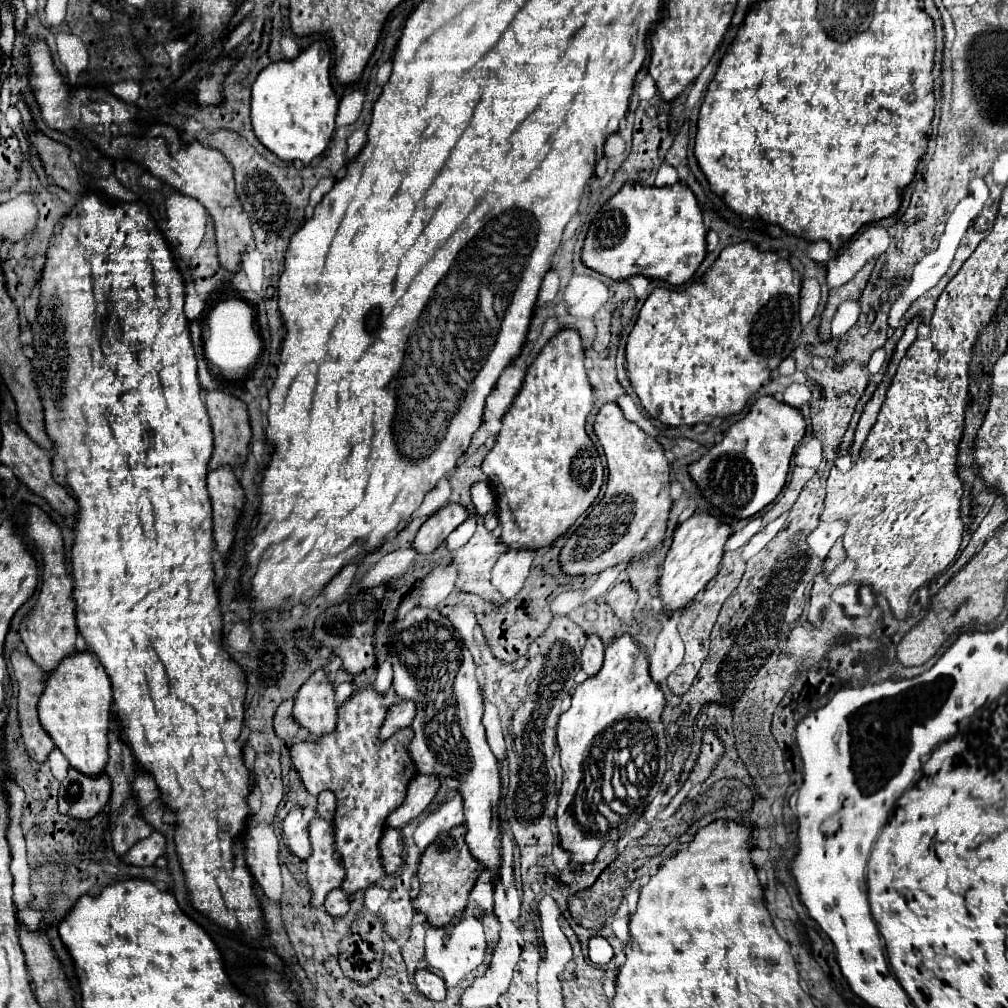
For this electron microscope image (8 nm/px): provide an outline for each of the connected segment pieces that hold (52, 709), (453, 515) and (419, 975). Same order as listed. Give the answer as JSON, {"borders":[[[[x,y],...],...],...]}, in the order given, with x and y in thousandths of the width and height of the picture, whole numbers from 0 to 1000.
{"borders":[[[[90,647],[64,653],[55,669],[49,669],[39,694],[39,714],[70,762],[80,768],[98,770],[106,760],[106,720],[110,714],[110,679],[104,663]]],[[[457,500],[439,502],[416,524],[410,542],[418,550],[428,550],[463,512],[465,510]]],[[[416,962],[416,964],[412,964],[410,974],[412,974],[414,982],[416,982],[422,990],[432,992],[432,994],[441,992],[443,980],[441,980],[441,974],[439,974],[438,968],[434,968],[434,966],[430,966],[430,964],[424,964],[424,962]]]]}

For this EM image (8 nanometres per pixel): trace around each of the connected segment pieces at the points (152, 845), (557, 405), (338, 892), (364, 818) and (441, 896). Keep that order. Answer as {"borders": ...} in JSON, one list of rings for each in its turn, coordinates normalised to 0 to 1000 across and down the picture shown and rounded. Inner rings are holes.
{"borders":[[[[152,825],[148,831],[138,833],[126,847],[120,849],[120,853],[130,859],[150,859],[162,845],[164,829],[160,825]]],[[[570,327],[553,329],[523,365],[519,385],[499,415],[489,446],[479,456],[479,468],[493,488],[497,538],[503,544],[547,542],[594,490],[598,462],[580,429],[588,387],[578,359],[574,331]]],[[[338,881],[328,883],[324,887],[324,891],[322,891],[322,903],[324,903],[324,907],[328,907],[332,911],[344,907],[344,903],[346,903],[346,891],[344,891],[344,887]]],[[[370,683],[352,687],[336,704],[334,720],[328,728],[316,732],[316,736],[295,736],[287,742],[291,760],[299,770],[307,788],[328,784],[334,792],[332,808],[332,835],[340,851],[344,869],[340,883],[350,887],[370,879],[380,871],[376,833],[382,825],[382,812],[402,794],[406,774],[414,768],[412,758],[404,748],[404,738],[410,732],[408,722],[396,724],[384,736],[374,732],[378,718],[384,710],[384,702],[378,700],[380,690]]],[[[453,819],[445,825],[439,825],[424,839],[424,843],[418,847],[416,861],[414,861],[414,873],[416,873],[416,887],[410,891],[412,905],[418,905],[424,915],[432,921],[443,919],[451,905],[459,903],[465,891],[465,885],[479,865],[479,859],[467,849],[463,837],[461,837],[461,819]]]]}

